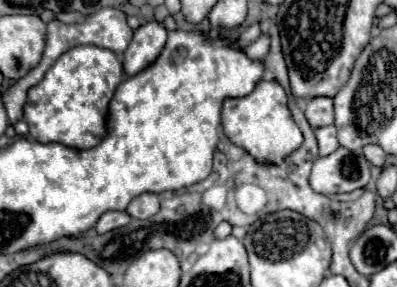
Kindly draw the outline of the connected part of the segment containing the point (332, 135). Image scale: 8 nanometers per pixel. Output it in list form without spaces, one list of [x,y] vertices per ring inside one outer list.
[[[328,125],[328,127],[320,127],[314,131],[316,139],[318,139],[318,147],[320,147],[320,157],[330,155],[332,151],[336,151],[340,147],[338,137],[336,137],[336,127]]]

